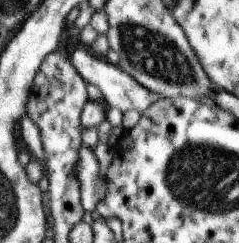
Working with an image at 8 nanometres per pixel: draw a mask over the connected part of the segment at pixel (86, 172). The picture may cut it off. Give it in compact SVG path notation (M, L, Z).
M83 145L79 149L77 163L77 181L81 187L82 202L87 213L95 213L97 205L107 197L107 180L101 175L101 165L94 149Z

